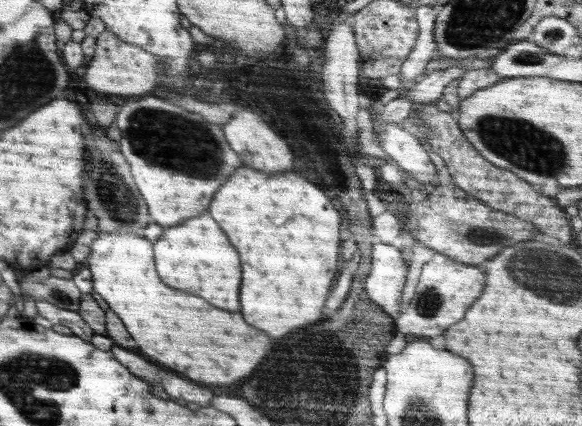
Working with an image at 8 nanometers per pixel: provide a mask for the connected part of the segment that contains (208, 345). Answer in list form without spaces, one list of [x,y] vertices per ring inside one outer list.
[[[98,230],[97,239],[90,245],[86,266],[93,276],[93,291],[106,301],[109,309],[121,319],[131,337],[137,342],[137,351],[157,359],[159,363],[179,371],[191,381],[203,383],[207,387],[231,385],[243,381],[251,375],[253,367],[271,351],[271,339],[267,333],[247,325],[239,313],[229,313],[209,305],[197,295],[171,289],[159,281],[153,263],[154,243],[141,237],[142,233],[127,230]]]

